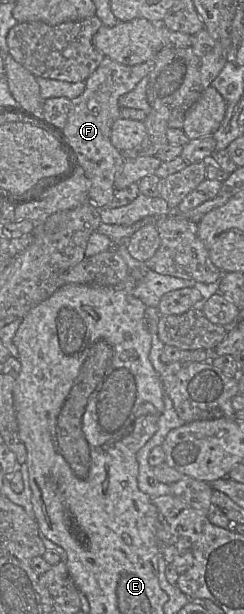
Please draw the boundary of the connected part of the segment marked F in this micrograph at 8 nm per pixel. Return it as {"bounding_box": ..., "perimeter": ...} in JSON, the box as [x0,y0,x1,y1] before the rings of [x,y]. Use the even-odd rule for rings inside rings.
{"bounding_box":[63,57,155,209],"perimeter":[[[104,57],[98,68],[84,81],[85,90],[72,100],[67,123],[63,129],[65,137],[74,150],[79,166],[90,181],[89,200],[99,209],[108,207],[116,189],[114,180],[122,170],[125,159],[112,145],[110,134],[113,123],[121,118],[119,98],[132,91],[136,85],[150,74],[155,58],[129,66]]]}

